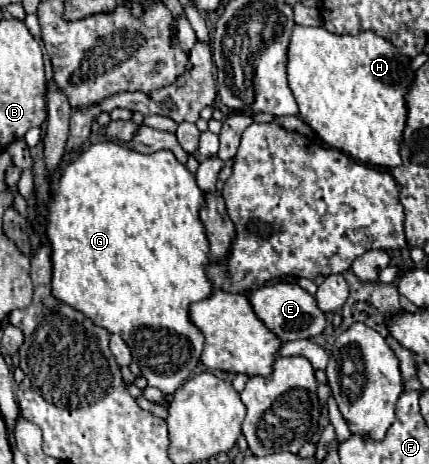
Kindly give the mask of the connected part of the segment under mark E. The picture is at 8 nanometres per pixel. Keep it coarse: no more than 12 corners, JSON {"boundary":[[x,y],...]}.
{"boundary":[[298,283],[260,287],[256,315],[282,341],[320,335],[326,317]]}

